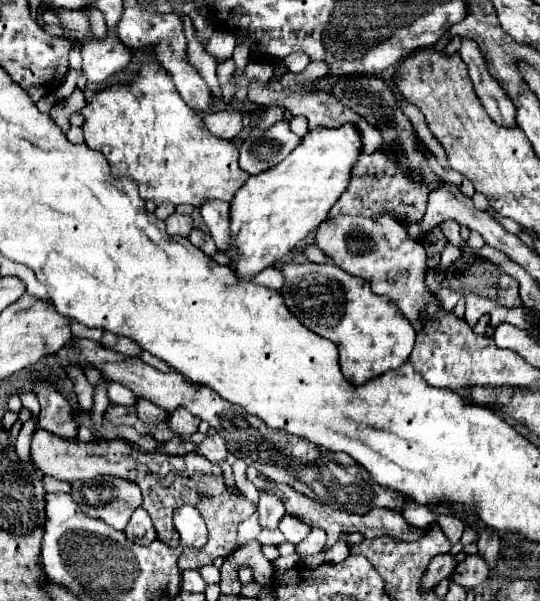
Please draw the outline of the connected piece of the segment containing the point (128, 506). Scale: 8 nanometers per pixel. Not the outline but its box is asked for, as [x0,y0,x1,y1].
[72,477,142,531]

